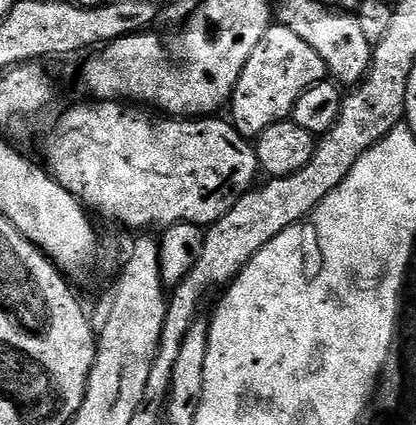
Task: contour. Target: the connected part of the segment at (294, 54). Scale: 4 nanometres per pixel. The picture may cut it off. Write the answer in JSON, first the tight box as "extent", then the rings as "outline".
{"extent":[228,25,327,141],"outline":[[[272,25],[264,35],[264,41],[256,45],[256,53],[248,57],[248,65],[244,65],[244,73],[240,73],[240,81],[236,81],[234,98],[228,104],[228,112],[230,111],[231,115],[229,118],[244,138],[251,141],[257,140],[258,135],[264,133],[264,129],[268,129],[270,125],[287,122],[294,114],[296,101],[304,97],[309,87],[323,82],[327,75],[326,63],[320,57],[320,53],[316,53],[316,49],[312,49],[312,45],[304,41],[304,37],[292,33],[292,29],[287,27]]]}

